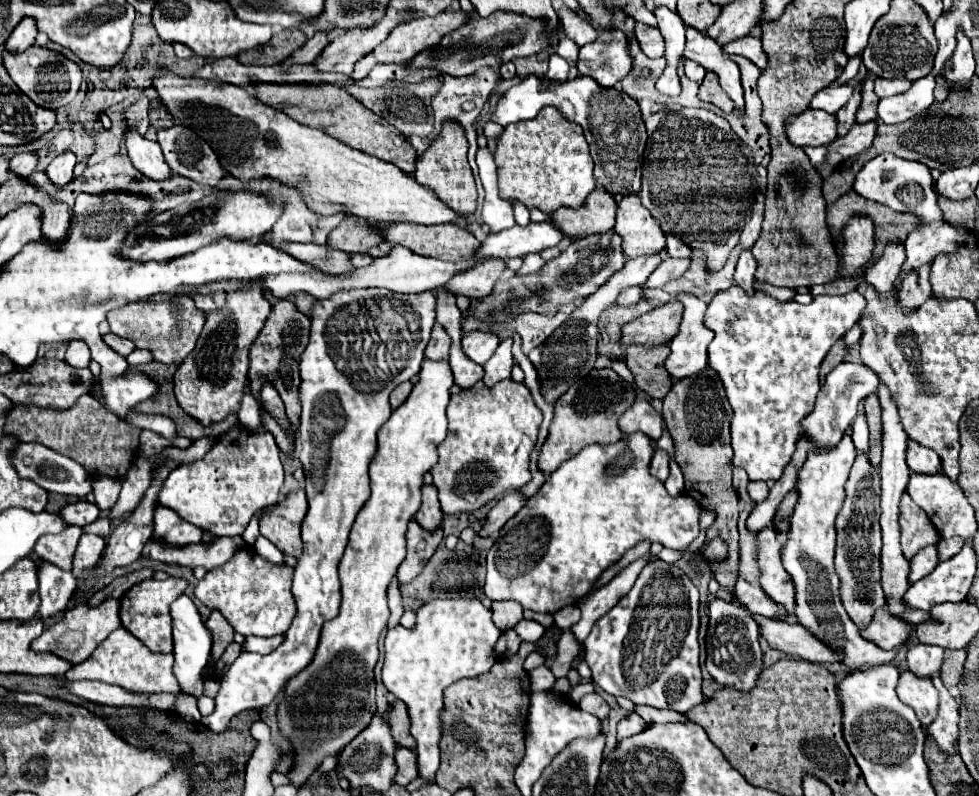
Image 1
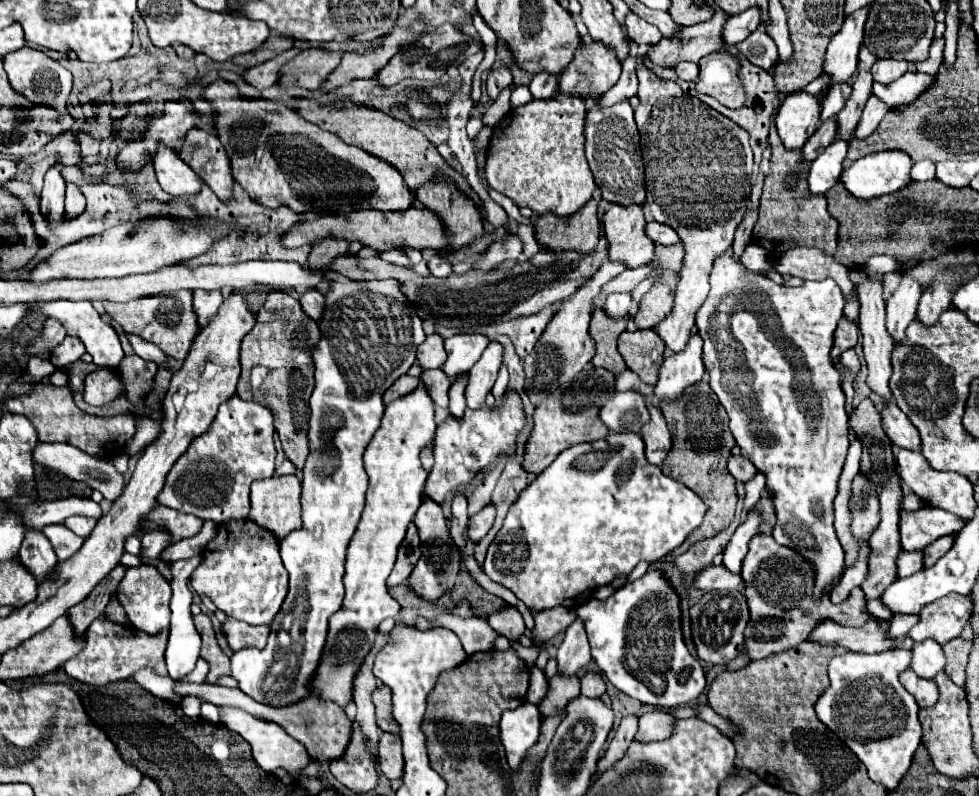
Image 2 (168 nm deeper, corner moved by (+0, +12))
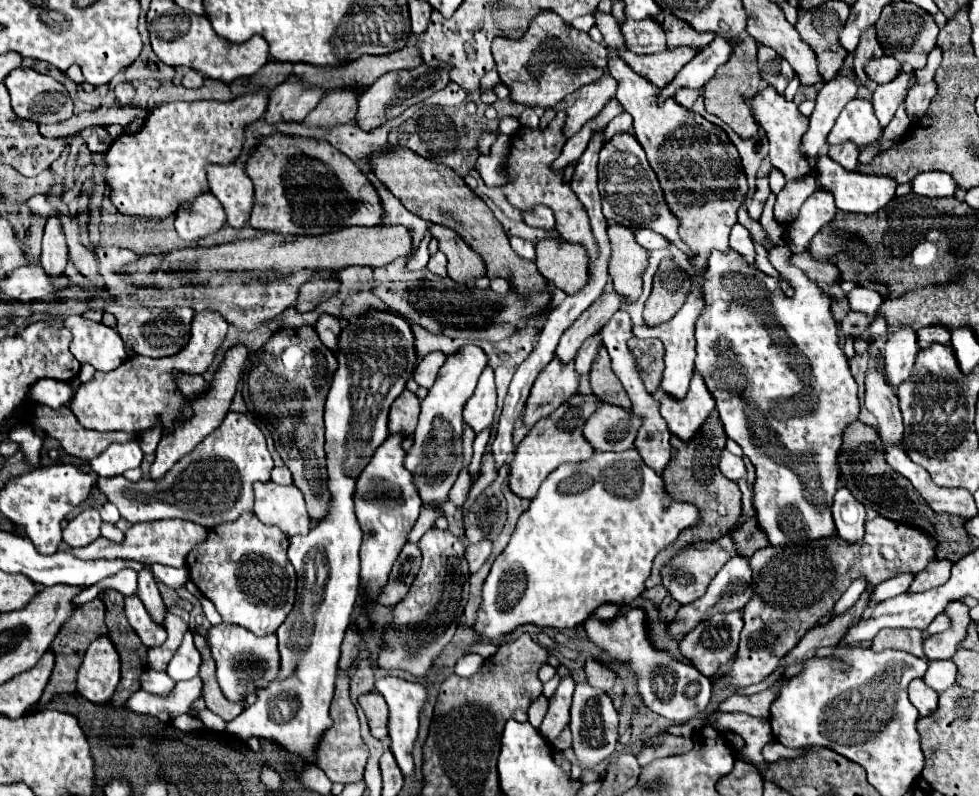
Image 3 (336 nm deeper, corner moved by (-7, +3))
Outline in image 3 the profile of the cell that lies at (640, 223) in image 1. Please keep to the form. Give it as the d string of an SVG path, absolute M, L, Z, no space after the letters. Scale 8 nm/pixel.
M610 225L608 237L612 243L612 257L608 273L614 281L614 289L632 303L642 293L642 275L648 267L648 251L636 241L634 231L624 225Z

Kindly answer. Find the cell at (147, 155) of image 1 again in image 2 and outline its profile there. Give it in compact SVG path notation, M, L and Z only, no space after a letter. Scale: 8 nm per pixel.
M161 146L153 160L153 168L161 188L169 196L183 198L201 192L203 180L175 152L169 152L169 148Z

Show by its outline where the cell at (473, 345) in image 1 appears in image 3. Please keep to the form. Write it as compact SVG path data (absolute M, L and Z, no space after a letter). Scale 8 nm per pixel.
M464 345L460 351L448 355L444 367L438 373L436 383L430 387L426 399L422 399L422 411L418 427L414 431L414 447L406 455L406 467L414 473L416 487L424 503L444 505L448 491L454 485L462 467L462 409L472 397L482 369L488 365L488 355L476 345Z

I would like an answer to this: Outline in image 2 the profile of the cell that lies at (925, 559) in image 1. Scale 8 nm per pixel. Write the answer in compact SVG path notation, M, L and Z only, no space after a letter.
M901 552L897 556L897 578L905 578L915 574L923 568L923 554L921 552Z

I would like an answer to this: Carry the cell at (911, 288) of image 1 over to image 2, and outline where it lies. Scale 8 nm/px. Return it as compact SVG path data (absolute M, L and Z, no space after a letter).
M903 276L901 286L885 306L885 312L887 312L885 328L889 330L889 336L897 344L905 340L905 328L909 326L911 320L915 320L919 298L921 298L921 286L913 278Z

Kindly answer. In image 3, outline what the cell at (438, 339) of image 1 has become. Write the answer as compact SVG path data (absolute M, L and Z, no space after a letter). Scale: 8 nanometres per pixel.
M432 351L426 357L422 357L420 363L416 365L416 371L414 371L416 383L420 387L430 389L432 383L436 381L436 375L438 375L440 367L444 365L444 359L446 359L446 355L442 355L442 351Z

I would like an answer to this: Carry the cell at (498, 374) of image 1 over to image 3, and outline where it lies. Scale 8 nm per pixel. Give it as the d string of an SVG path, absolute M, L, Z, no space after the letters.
M486 367L478 379L474 395L464 405L464 421L480 433L482 429L492 425L494 413L496 413L496 383L494 383L494 371Z

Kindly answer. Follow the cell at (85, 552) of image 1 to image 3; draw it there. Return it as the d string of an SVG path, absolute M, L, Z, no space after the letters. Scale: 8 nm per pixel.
M86 509L66 523L62 539L72 547L84 547L100 537L100 523L100 513L96 509Z

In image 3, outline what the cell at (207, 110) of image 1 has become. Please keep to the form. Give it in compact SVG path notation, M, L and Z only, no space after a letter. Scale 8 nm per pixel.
M284 133L262 135L248 153L246 173L254 183L250 225L256 229L322 235L352 225L382 225L384 207L378 189L350 157L324 139Z

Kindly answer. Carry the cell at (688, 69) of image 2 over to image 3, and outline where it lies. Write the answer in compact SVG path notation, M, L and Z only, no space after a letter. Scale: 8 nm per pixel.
M682 87L682 89L678 89L678 93L674 95L674 99L680 103L680 105L684 105L684 107L692 107L692 103L696 101L700 97L700 89L690 89L690 87Z

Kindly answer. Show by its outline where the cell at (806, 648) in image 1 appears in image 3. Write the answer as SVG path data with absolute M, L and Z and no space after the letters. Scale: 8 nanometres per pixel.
M884 629L872 639L870 649L876 653L886 649L896 649L896 651L912 653L916 657L924 657L922 641L924 641L924 633L920 629Z

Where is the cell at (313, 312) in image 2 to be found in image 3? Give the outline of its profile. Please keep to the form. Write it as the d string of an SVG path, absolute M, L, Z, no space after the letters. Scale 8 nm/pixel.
M322 313L322 315L318 317L316 325L314 325L314 329L316 329L320 341L322 341L328 349L332 349L332 351L336 351L336 339L338 339L340 327L342 327L342 325L340 325L340 319L334 317L334 315L328 315L328 313Z

